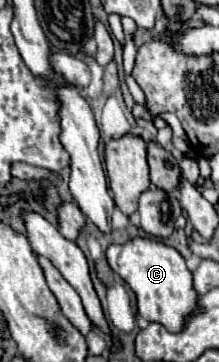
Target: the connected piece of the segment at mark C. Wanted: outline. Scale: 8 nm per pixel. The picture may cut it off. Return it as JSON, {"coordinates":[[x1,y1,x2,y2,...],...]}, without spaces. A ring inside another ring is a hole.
{"coordinates":[[133,237,123,245,109,245,105,251,107,265,129,285,129,289,135,293,137,299,137,313,145,317,147,321,163,323,169,331,179,331,183,327,183,321,187,315,197,311,197,293,193,289,193,275,185,265,185,259,175,251,173,247,165,245,163,241,155,241,149,237]]}

